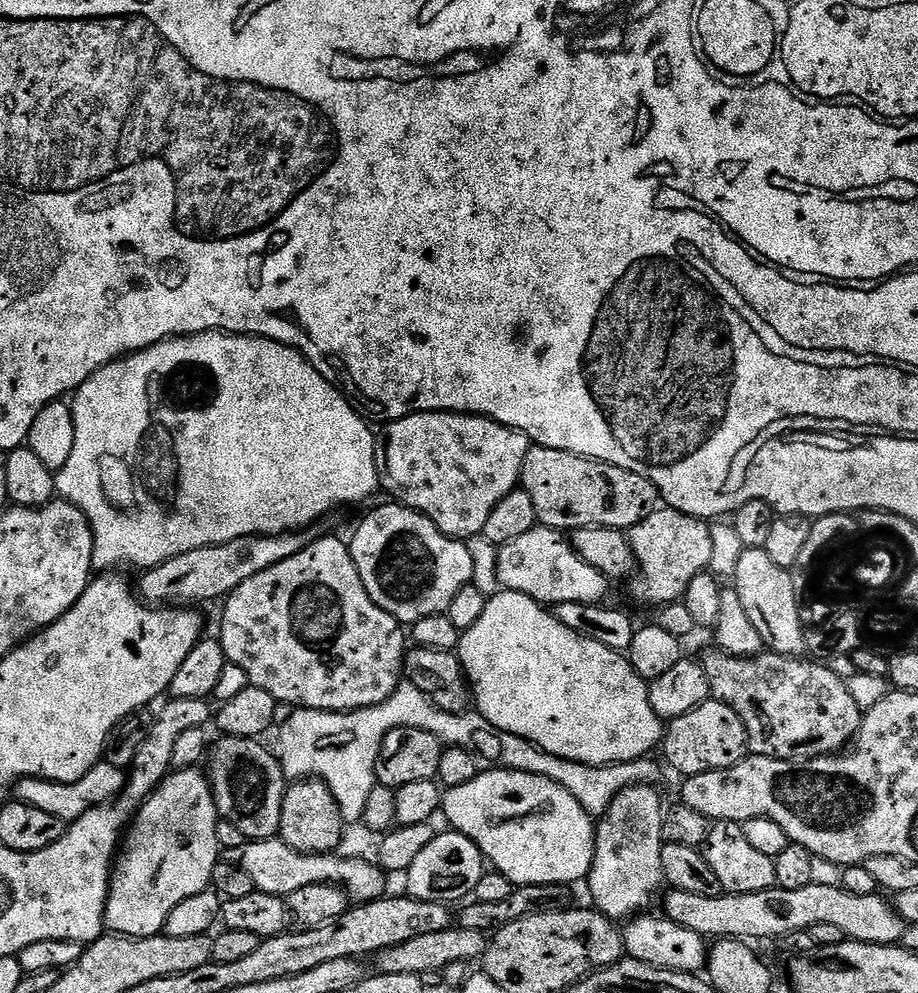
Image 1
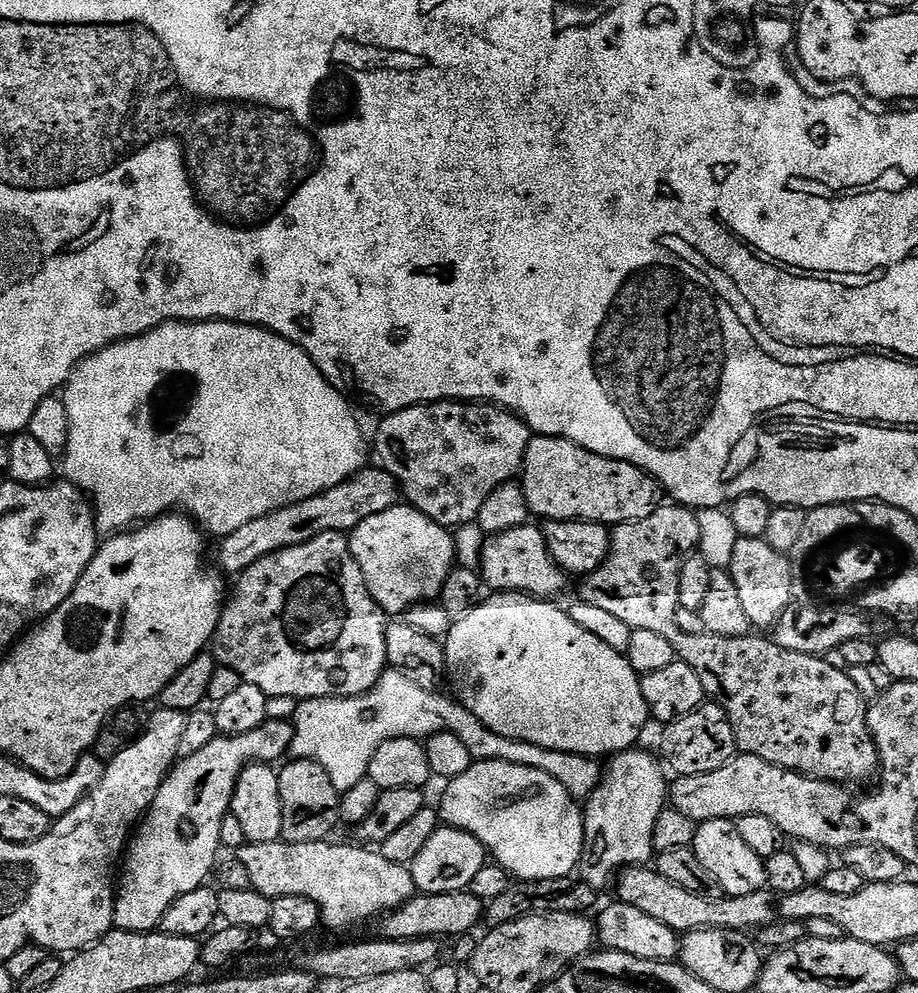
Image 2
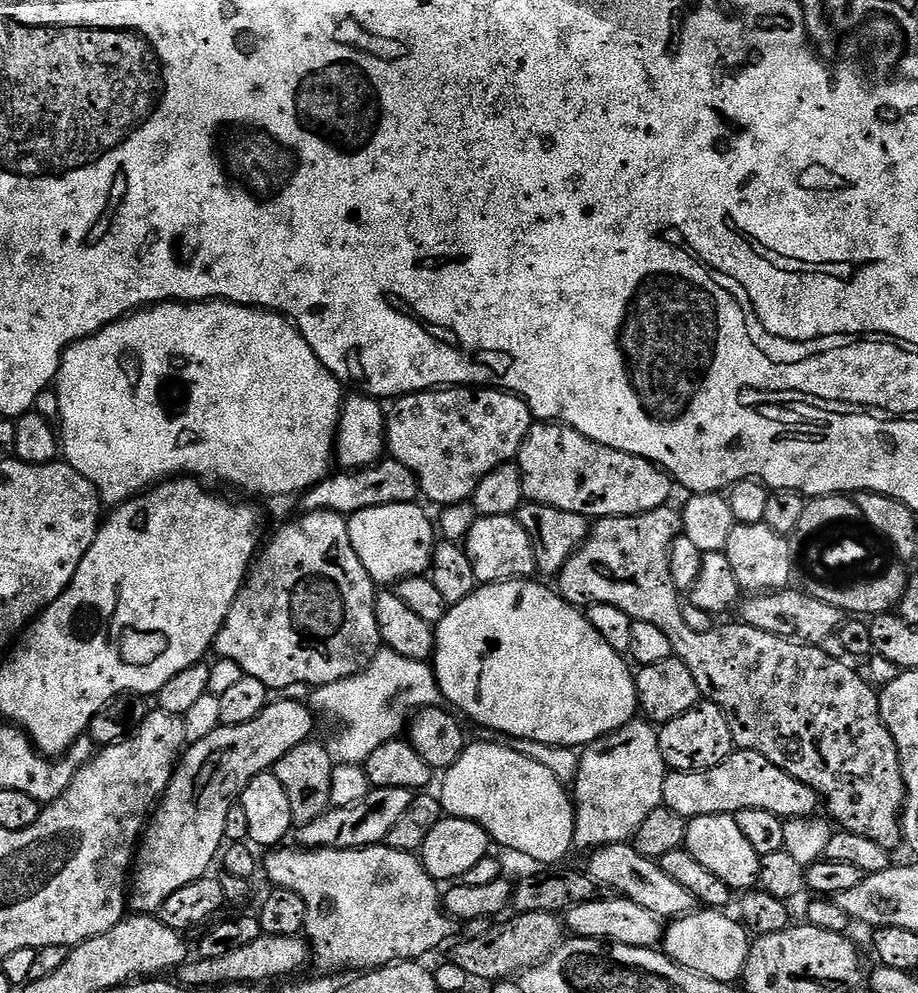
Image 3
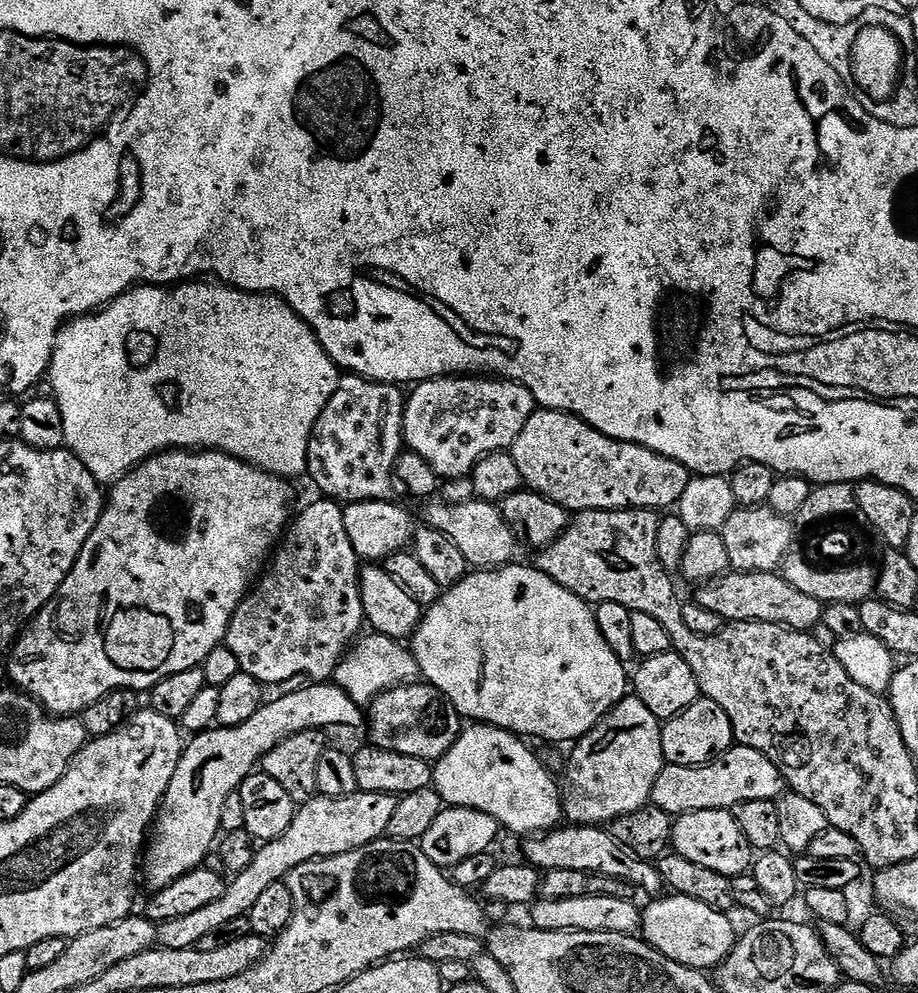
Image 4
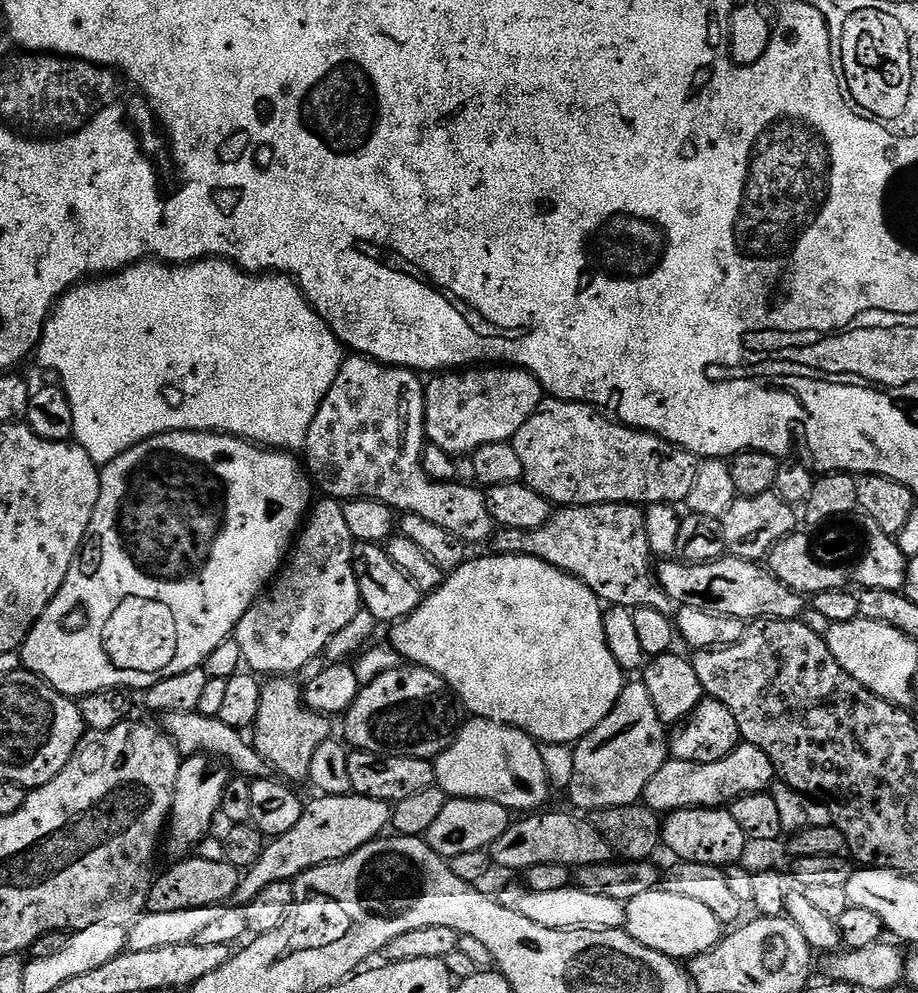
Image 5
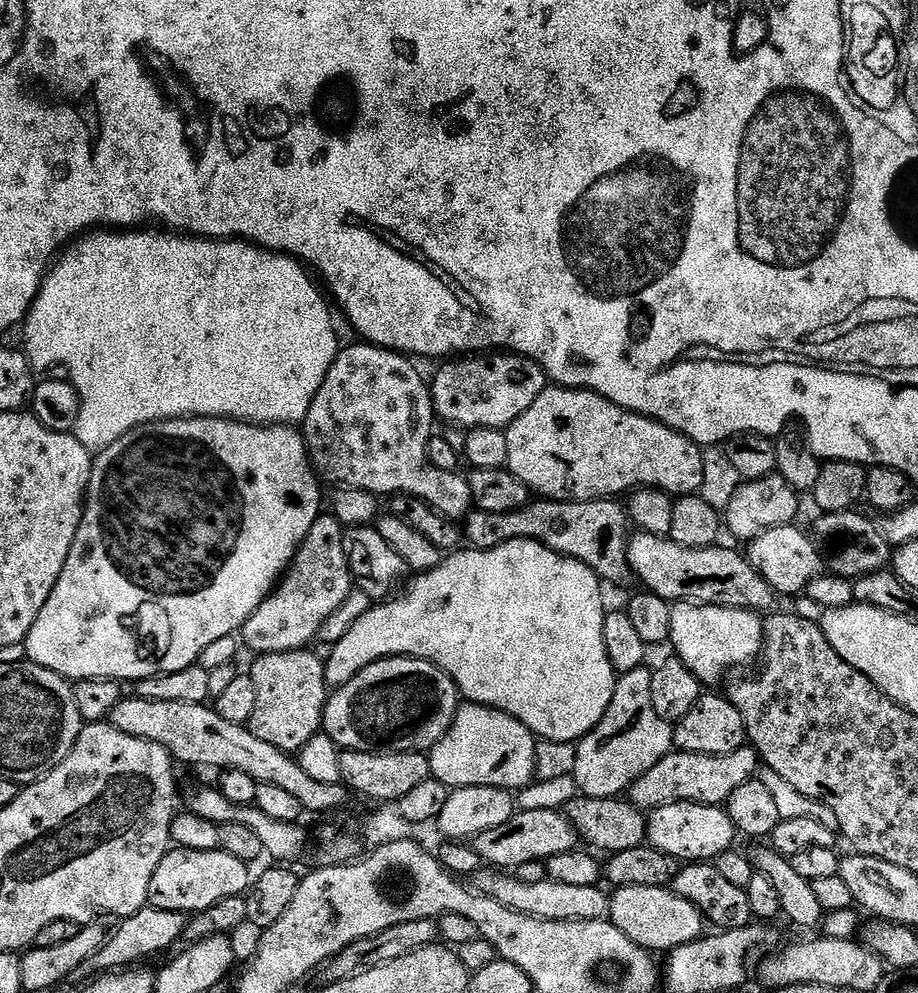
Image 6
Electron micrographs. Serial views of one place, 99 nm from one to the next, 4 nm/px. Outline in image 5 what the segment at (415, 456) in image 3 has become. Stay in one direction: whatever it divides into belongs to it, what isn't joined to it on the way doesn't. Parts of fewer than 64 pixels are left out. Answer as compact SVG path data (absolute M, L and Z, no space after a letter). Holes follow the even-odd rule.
M465 366L459 370L441 371L429 380L432 381L427 381L424 389L424 434L427 443L446 450L454 458L469 455L474 450L478 450L478 446L486 446L486 442L511 441L512 437L518 434L518 430L522 430L522 426L526 426L526 418L530 418L530 414L534 414L534 410L538 410L538 406L546 398L546 393L538 382L538 378L534 378L534 374L530 374L525 368L515 366Z

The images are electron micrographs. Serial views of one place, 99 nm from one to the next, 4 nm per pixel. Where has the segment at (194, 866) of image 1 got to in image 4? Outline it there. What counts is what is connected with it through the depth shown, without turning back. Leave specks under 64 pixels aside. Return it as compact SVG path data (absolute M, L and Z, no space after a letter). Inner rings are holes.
M312 682L307 685L309 688L296 688L293 692L288 692L285 696L280 696L277 700L269 699L263 708L258 710L258 714L254 714L254 718L250 718L250 722L242 722L242 726L234 726L233 728L222 728L213 726L208 731L193 735L187 741L184 752L180 756L178 762L178 770L174 770L174 778L170 778L170 786L164 795L164 801L160 804L160 811L156 814L154 821L154 835L147 841L146 855L142 860L142 876L148 879L149 889L159 890L170 886L178 878L182 878L186 874L190 874L196 868L201 867L207 861L209 852L213 851L214 845L217 843L218 837L221 835L220 819L222 818L222 805L226 803L226 798L230 798L232 792L240 790L240 783L251 776L254 769L263 761L266 754L270 754L282 742L286 742L286 738L290 738L294 734L302 734L303 732L315 732L317 730L329 730L328 728L360 728L363 729L366 724L366 712L363 707L354 703L350 698L350 694L346 694L346 690L342 690L334 682Z

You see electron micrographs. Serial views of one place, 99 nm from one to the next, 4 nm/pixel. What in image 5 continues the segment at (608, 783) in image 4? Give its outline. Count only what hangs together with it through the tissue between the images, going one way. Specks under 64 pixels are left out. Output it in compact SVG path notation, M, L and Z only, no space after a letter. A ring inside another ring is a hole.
M643 679L633 680L636 680L633 684L632 681L625 683L618 702L614 702L614 710L575 745L568 796L572 799L571 807L581 813L637 803L650 778L654 778L669 759L666 725L658 718L654 702L650 702L650 690L646 690Z

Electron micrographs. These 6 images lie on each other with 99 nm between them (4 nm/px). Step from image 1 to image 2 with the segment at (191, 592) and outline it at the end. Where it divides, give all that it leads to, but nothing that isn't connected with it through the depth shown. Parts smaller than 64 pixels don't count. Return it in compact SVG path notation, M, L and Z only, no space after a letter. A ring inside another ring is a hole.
M365 466L350 478L346 478L346 482L338 482L338 486L314 498L294 502L262 518L254 518L254 522L246 522L246 526L238 526L234 534L225 536L219 541L219 571L224 574L245 572L247 568L254 566L254 562L283 548L308 542L310 538L323 532L351 534L358 525L366 522L366 518L374 518L374 514L382 514L382 510L395 508L401 500L400 483L388 471L379 466L373 466L373 468Z

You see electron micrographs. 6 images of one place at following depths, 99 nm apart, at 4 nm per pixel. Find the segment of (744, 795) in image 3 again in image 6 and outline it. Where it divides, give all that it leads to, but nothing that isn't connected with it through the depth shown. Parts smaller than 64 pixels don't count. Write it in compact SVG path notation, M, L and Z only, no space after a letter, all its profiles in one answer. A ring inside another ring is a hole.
M751 746L739 748L725 756L673 750L662 758L662 762L658 762L658 766L646 770L642 778L635 780L626 796L633 806L645 814L658 806L670 806L678 802L724 806L727 805L730 794L734 794L734 790L738 790L742 782L753 779L757 772L758 757L756 749Z

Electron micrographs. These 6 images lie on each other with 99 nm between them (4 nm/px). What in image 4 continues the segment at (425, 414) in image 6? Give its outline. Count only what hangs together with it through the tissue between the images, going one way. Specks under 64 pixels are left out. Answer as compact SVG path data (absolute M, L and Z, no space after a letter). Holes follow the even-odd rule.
M344 374L340 385L334 390L326 410L318 418L312 431L308 447L307 475L312 476L321 497L345 505L357 504L363 500L392 500L394 488L394 465L401 452L405 451L404 406L406 396L395 384L379 384L364 380L360 376ZM477 499L466 501L466 503L460 505L443 502L432 503L427 505L427 507L429 506L427 527L442 530L442 534L450 537L458 546L458 550L462 550L466 562L473 569L502 568L517 559L516 544L518 545L518 537L506 522L506 518L500 513L497 505L487 504L486 501Z

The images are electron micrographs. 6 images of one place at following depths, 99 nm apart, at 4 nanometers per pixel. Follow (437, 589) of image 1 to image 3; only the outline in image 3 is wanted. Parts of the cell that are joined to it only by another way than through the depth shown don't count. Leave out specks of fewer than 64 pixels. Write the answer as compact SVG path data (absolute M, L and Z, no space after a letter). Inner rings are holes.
M419 503L374 506L347 517L350 546L377 585L395 586L408 576L423 576L431 569L438 532L433 517L431 520L420 507Z

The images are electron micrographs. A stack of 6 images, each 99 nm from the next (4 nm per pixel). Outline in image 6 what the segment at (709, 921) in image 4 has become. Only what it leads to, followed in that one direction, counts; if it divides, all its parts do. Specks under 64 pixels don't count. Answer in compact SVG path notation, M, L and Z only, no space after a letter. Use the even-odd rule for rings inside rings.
M650 886L617 888L610 896L608 916L612 925L622 930L626 938L630 938L640 948L647 948L653 954L664 954L686 942L694 942L706 932L703 914L693 904L686 902L686 898L666 888Z

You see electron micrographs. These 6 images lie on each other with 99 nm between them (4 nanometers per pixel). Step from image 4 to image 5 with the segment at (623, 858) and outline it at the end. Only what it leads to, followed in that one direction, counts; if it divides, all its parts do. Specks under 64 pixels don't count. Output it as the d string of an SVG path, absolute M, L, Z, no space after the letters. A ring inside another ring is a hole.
M540 810L523 818L513 819L506 834L498 838L490 849L492 863L497 869L509 868L509 873L524 874L534 866L547 864L564 864L568 869L575 870L587 864L597 864L613 859L614 850L598 834L591 819L580 814L568 812L548 812Z

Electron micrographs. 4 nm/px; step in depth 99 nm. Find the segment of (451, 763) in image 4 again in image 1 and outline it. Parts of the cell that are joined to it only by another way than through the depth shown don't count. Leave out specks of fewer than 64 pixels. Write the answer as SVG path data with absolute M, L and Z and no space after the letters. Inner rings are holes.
M493 768L477 771L470 782L447 789L442 796L442 816L448 819L447 827L461 832L483 854L485 861L495 871L502 873L514 886L525 884L563 884L572 886L575 880L583 881L592 869L596 824L590 814L570 794L562 790L558 782L542 778L538 774L515 772L509 768Z

